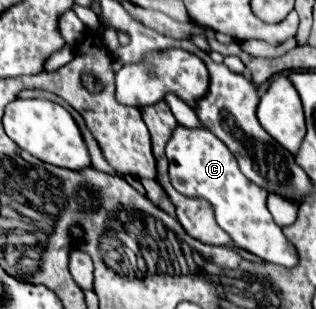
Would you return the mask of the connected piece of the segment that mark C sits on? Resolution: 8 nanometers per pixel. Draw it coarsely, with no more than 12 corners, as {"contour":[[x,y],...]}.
{"contour":[[177,125],[173,187],[207,199],[237,247],[295,267],[297,249],[205,127]]}

